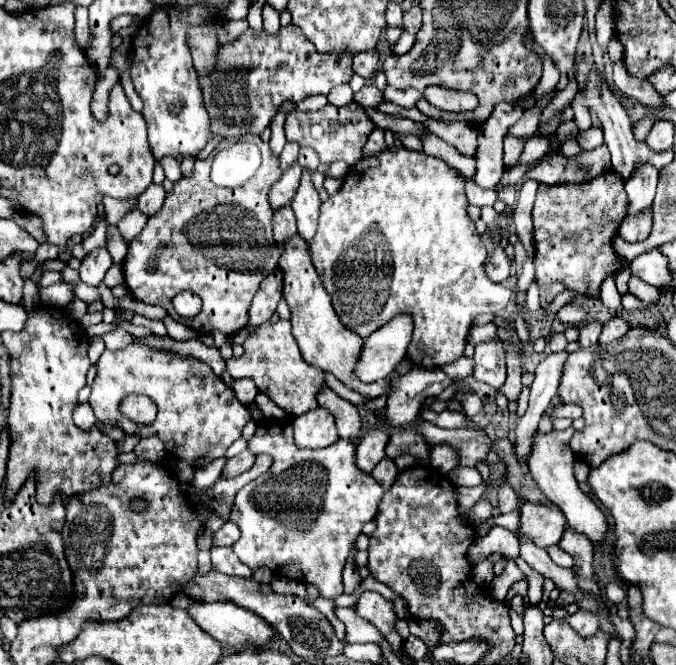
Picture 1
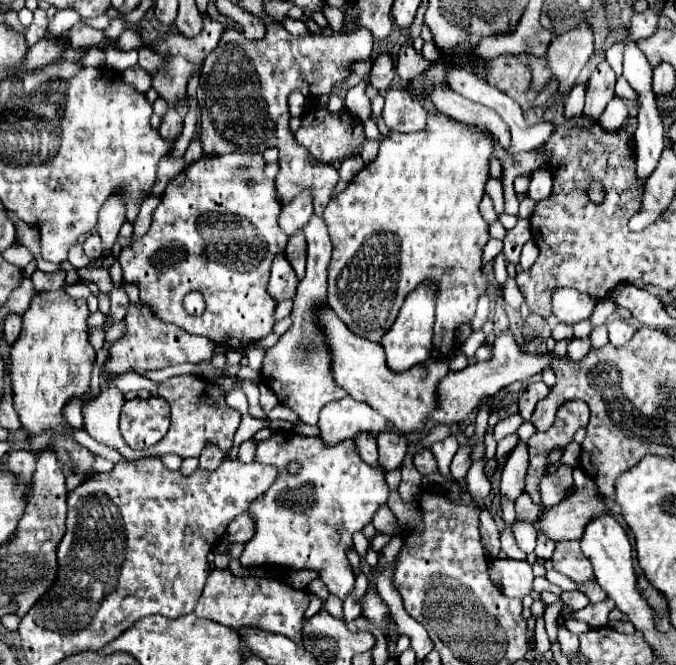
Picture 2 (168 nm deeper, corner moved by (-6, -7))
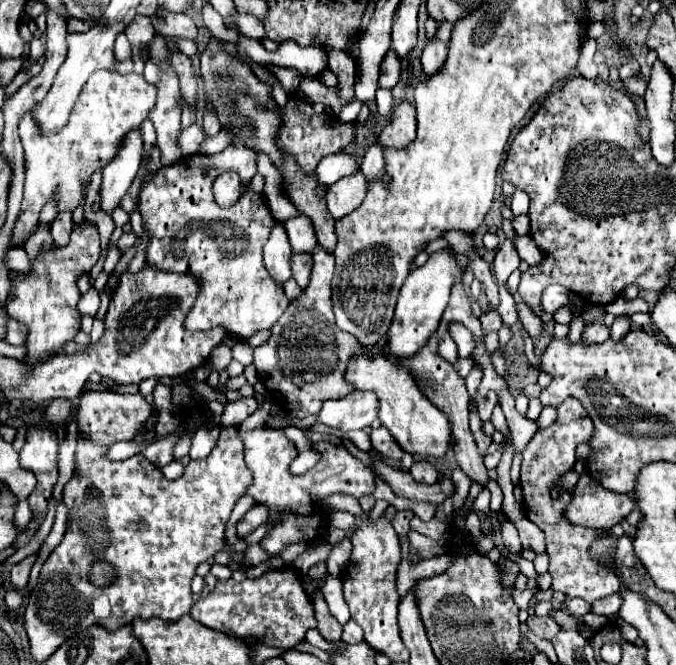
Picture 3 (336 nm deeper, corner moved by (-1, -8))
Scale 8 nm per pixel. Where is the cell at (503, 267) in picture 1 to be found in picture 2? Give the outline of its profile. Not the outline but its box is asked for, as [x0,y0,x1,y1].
[502,276,522,308]

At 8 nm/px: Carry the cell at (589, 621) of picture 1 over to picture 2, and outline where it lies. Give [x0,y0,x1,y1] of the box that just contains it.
[572,598,616,630]

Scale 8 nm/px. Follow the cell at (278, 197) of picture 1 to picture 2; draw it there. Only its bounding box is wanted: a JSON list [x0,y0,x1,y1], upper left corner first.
[278,192,314,236]

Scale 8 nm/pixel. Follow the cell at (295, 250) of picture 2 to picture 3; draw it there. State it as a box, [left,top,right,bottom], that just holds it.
[291,253,311,289]

